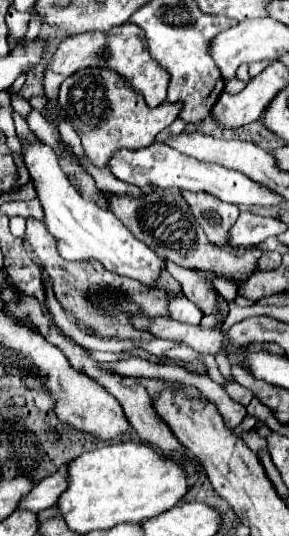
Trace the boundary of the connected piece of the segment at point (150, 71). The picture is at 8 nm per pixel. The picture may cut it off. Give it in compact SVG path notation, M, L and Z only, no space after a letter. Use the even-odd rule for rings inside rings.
M122 24L122 26L114 26L108 32L84 32L84 34L78 34L78 36L70 36L70 38L64 38L58 44L50 64L44 70L44 94L48 98L44 116L46 116L48 122L56 120L58 86L68 76L76 74L76 70L84 70L84 68L116 70L136 92L142 94L142 98L152 108L160 106L166 100L166 88L168 88L168 78L170 76L148 54L142 30L138 26L134 26L134 24Z

